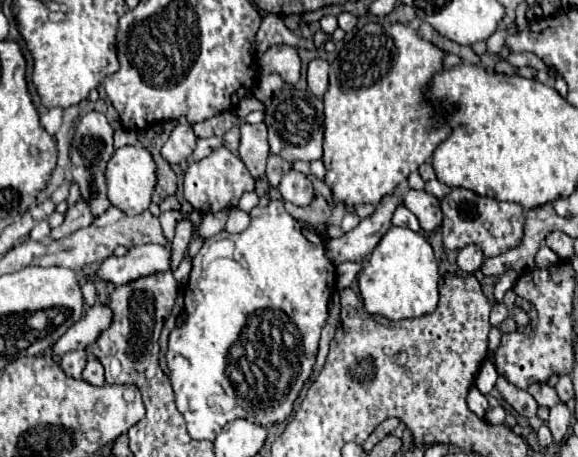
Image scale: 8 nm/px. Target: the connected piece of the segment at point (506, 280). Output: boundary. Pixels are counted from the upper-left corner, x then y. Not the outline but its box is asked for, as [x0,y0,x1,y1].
[495,269,519,301]

